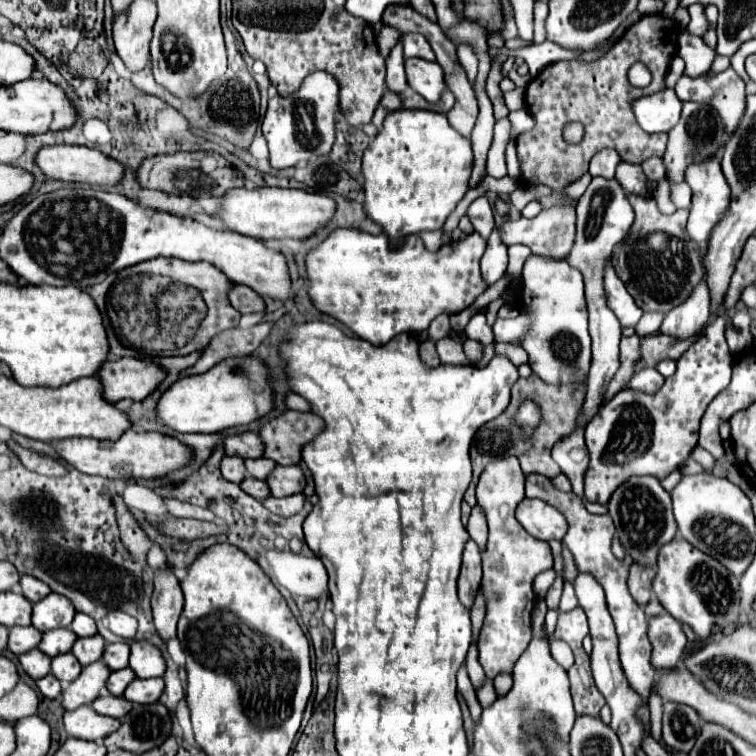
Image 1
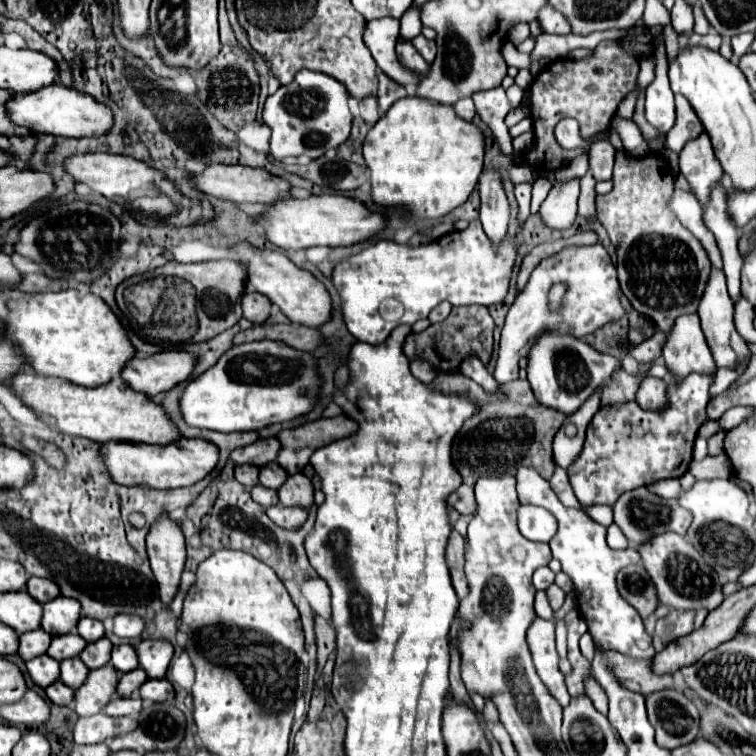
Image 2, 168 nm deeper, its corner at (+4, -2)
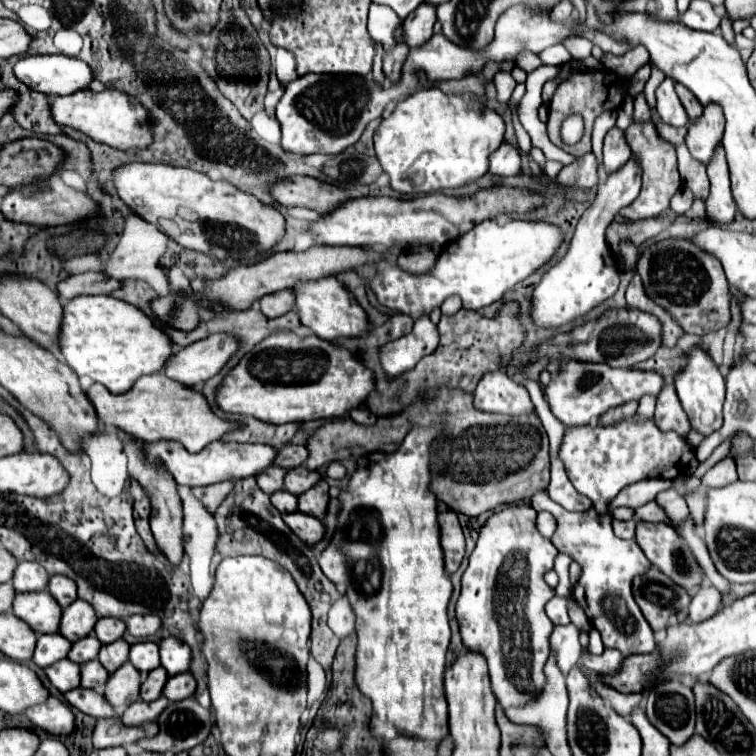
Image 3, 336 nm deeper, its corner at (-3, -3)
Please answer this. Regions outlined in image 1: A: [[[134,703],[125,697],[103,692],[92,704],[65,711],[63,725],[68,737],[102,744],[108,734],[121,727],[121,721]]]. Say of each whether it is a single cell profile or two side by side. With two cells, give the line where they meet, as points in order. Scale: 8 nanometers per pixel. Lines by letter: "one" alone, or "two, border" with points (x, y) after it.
A: two, border (90, 704), (97, 712), (103, 715), (121, 719)

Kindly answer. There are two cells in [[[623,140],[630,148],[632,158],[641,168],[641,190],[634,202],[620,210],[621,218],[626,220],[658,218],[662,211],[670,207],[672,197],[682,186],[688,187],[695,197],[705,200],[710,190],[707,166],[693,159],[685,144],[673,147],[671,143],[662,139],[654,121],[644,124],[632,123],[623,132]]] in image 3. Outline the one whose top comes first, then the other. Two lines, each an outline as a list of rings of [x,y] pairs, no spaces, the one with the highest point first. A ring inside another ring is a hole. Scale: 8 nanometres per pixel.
[[[654,121],[644,124],[632,123],[623,132],[623,140],[630,148],[632,158],[641,168],[641,190],[634,202],[620,210],[619,216],[626,220],[658,218],[662,211],[670,207],[672,197],[683,186],[675,147],[660,137]]]
[[[685,144],[675,147],[677,153],[677,165],[683,186],[688,187],[700,200],[705,200],[710,190],[710,182],[707,177],[707,166],[699,164],[690,156]]]

